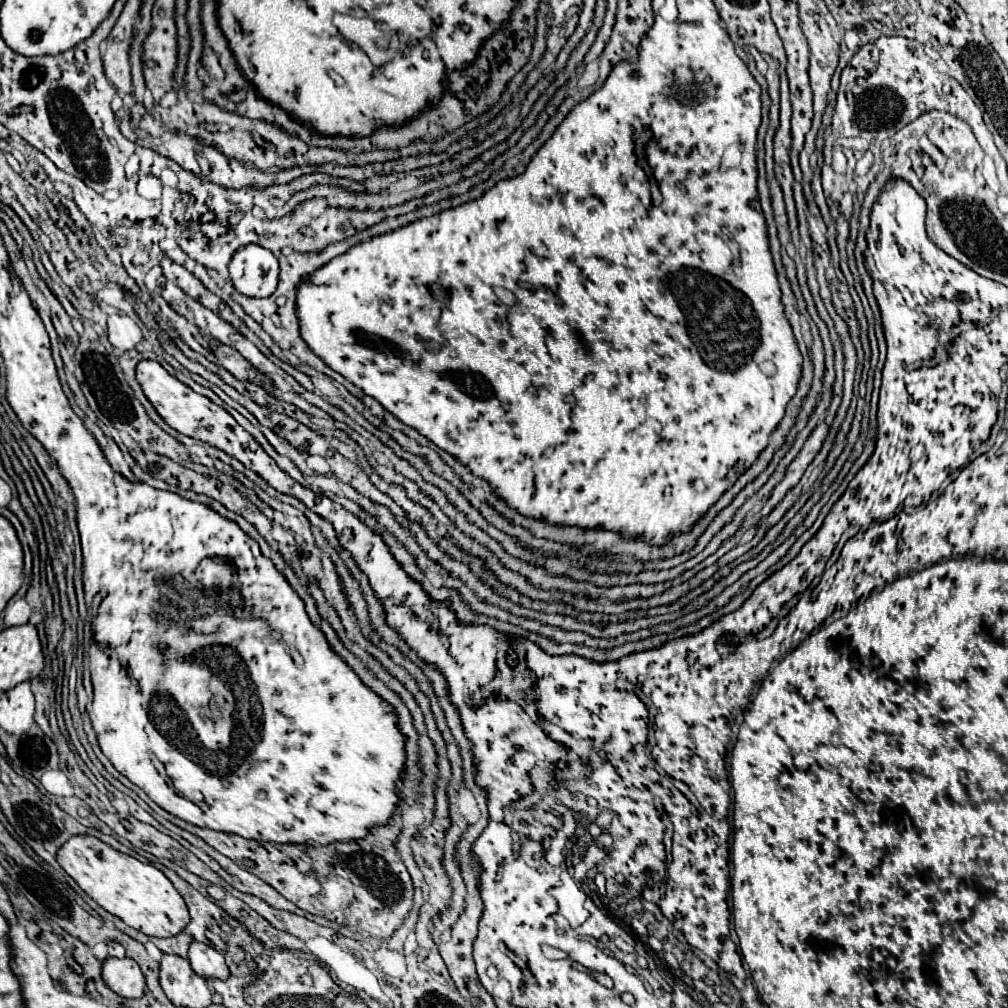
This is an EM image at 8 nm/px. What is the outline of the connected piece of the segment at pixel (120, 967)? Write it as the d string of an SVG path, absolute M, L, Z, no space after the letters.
M106 957L106 961L102 961L102 979L114 993L126 999L138 999L146 991L144 975L138 963L130 957Z

